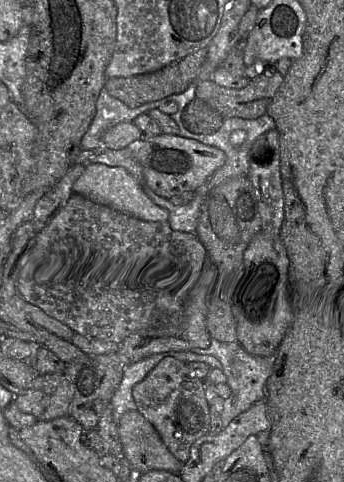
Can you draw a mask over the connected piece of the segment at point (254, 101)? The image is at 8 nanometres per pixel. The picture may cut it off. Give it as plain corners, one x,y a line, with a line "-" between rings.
265,70
242,89
219,86
212,80
197,83
196,98
203,100
223,119
256,119
267,107
283,81
276,70

